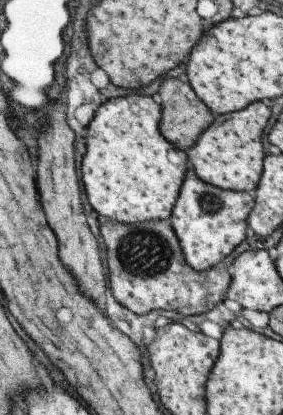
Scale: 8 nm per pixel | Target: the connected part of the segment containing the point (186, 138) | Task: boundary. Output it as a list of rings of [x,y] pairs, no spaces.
[[[178,78],[164,80],[158,94],[161,96],[161,124],[159,124],[161,134],[175,148],[187,151],[195,146],[197,138],[215,122],[216,115],[205,106],[202,100],[199,100],[199,96],[195,94],[195,90],[191,88],[189,82],[183,82]]]

